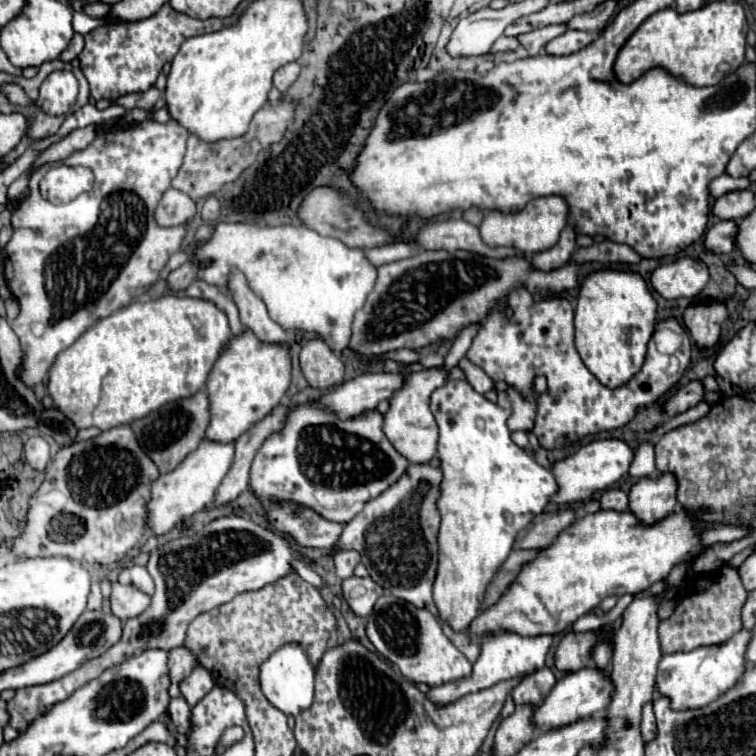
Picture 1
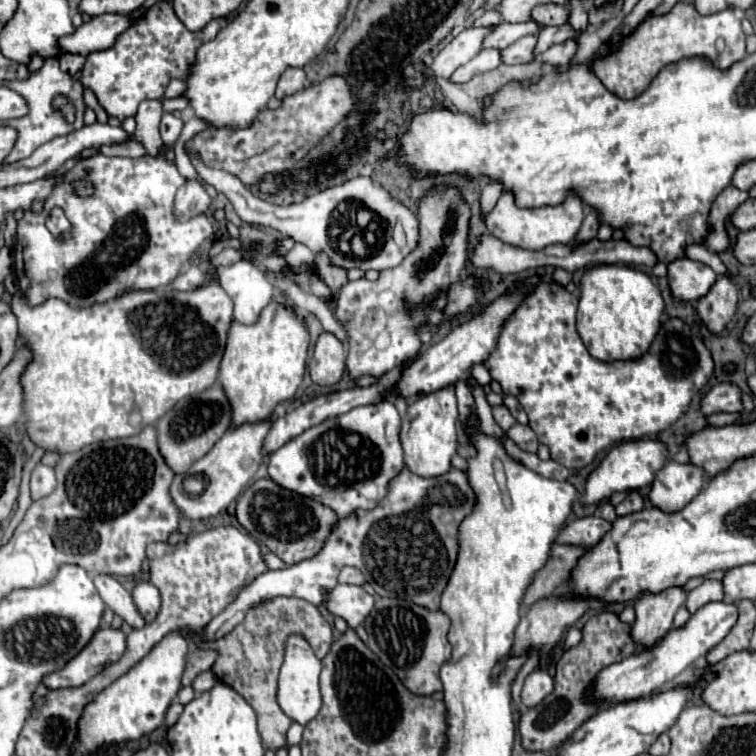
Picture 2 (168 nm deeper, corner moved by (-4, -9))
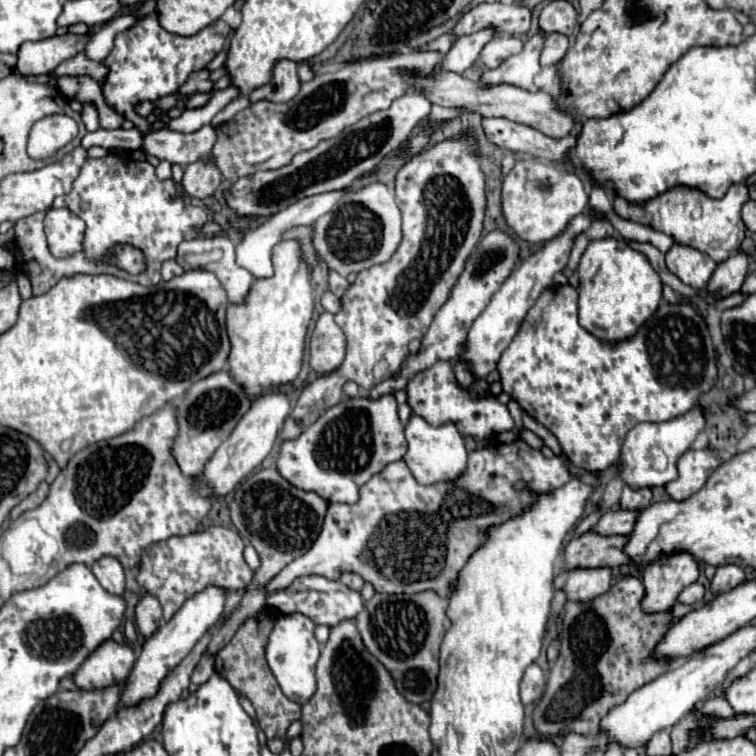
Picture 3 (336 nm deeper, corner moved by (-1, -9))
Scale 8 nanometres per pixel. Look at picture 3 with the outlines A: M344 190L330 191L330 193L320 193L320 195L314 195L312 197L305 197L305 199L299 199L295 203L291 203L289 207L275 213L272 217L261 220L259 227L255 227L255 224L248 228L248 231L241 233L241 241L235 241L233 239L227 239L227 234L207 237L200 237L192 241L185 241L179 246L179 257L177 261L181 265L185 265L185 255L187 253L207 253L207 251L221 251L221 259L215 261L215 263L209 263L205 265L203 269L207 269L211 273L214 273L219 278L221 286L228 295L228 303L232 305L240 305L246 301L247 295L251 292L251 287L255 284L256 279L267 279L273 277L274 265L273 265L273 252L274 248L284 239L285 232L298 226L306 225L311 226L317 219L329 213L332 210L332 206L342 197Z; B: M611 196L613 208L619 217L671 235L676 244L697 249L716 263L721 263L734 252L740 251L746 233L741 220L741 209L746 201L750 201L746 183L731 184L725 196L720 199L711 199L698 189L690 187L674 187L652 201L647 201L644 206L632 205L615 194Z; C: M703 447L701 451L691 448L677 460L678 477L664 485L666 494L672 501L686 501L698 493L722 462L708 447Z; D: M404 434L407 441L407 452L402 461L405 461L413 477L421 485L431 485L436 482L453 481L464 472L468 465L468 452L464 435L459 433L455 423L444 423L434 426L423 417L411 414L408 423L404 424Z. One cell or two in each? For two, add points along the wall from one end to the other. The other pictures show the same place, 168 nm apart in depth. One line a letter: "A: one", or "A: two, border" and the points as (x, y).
A: two, border (235, 241), (235, 261), (256, 278)
B: one
C: one
D: one

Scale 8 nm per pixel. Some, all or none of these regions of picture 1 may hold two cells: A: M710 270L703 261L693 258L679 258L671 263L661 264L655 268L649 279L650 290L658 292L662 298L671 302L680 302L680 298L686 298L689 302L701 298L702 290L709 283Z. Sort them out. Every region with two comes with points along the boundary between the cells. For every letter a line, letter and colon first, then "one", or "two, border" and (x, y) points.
A: one

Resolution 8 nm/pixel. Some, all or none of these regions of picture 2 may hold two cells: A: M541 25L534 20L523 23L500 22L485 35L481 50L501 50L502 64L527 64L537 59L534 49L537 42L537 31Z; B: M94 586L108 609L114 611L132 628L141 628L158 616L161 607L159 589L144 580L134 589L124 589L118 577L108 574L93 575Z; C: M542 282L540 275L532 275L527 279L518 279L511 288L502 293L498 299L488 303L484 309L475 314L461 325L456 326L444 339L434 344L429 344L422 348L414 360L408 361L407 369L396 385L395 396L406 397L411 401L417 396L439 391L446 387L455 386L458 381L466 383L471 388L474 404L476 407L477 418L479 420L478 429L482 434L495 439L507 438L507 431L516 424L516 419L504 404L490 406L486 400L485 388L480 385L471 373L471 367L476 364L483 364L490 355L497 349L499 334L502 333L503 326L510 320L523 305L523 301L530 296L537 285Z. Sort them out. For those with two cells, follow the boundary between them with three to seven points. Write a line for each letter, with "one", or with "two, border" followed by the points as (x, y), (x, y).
A: two, border (535, 34), (521, 36), (511, 44), (500, 49)
B: two, border (130, 589), (135, 607), (145, 623)
C: two, border (491, 406), (493, 420), (506, 431)

